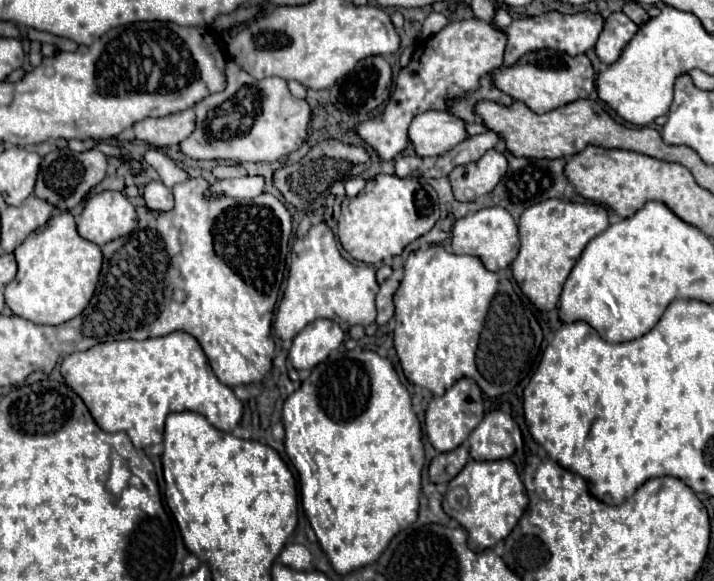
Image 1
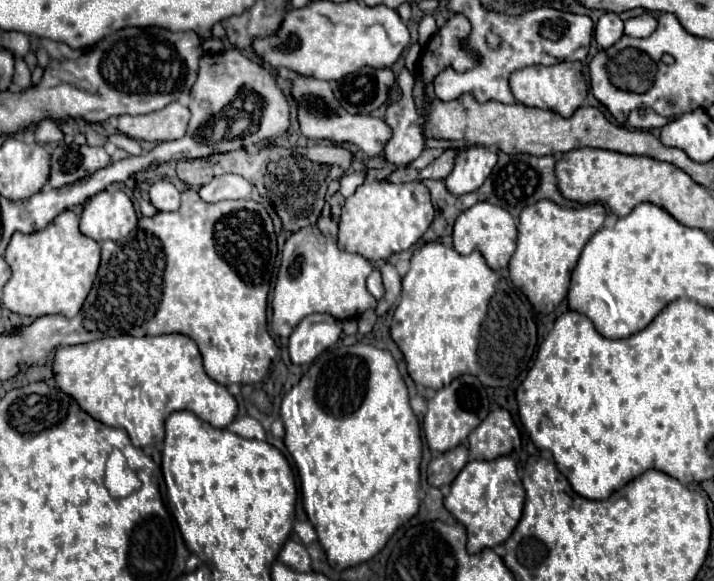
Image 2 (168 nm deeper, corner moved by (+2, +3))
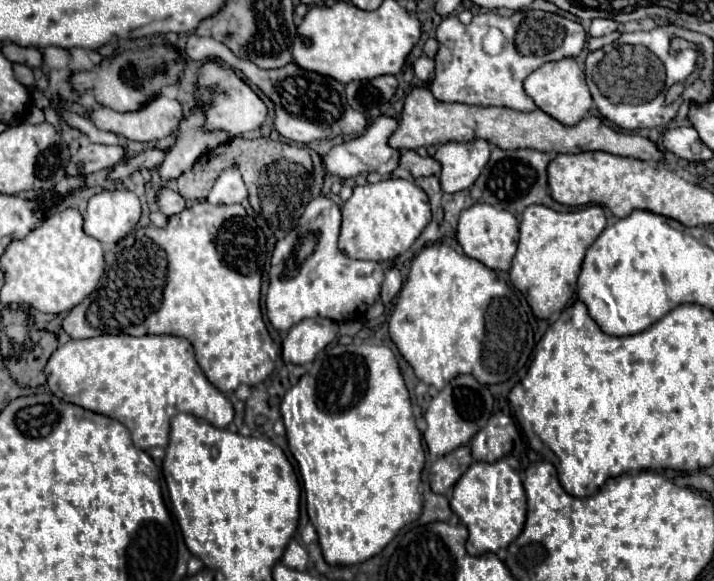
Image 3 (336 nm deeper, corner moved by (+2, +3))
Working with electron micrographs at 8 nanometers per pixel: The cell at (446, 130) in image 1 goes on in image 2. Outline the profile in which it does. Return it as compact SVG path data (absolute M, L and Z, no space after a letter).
M406 67L400 71L396 81L402 89L402 99L392 103L386 111L386 123L392 127L394 135L384 147L384 157L388 163L398 167L410 163L426 149L426 115L414 105L412 77L414 75Z

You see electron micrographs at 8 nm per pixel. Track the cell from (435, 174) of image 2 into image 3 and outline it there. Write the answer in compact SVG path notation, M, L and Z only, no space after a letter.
M400 151L400 163L396 169L396 177L424 177L424 175L436 175L440 171L440 165L432 157L420 157L416 151Z

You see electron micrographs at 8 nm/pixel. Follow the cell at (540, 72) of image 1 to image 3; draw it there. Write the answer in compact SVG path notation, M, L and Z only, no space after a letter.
M568 57L568 59L560 59L560 61L550 61L544 63L540 69L536 69L526 81L524 81L524 89L526 93L536 101L536 105L546 111L548 115L552 115L554 119L558 119L564 125L576 125L580 119L584 119L584 115L588 113L588 109L592 107L592 95L588 91L586 79L584 79L584 71L582 67L576 63L576 59Z

